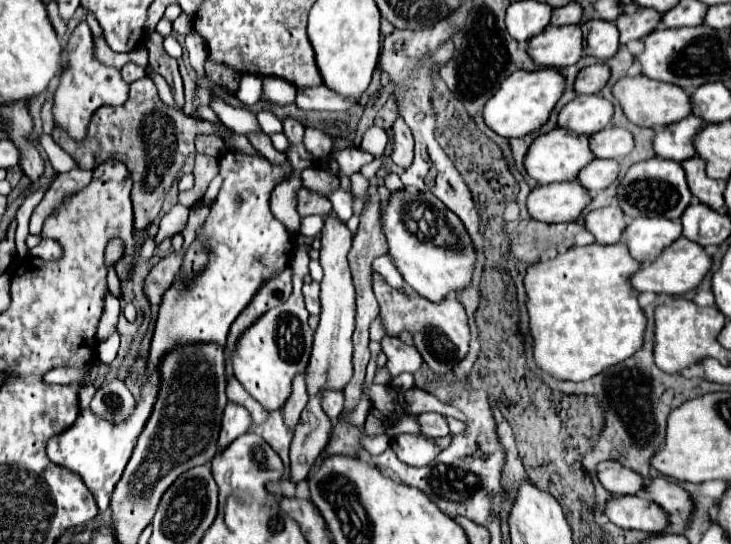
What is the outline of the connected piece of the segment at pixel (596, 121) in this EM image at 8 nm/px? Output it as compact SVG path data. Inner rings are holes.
M600 94L576 96L558 114L558 126L574 130L578 134L596 134L610 124L614 116L614 104Z

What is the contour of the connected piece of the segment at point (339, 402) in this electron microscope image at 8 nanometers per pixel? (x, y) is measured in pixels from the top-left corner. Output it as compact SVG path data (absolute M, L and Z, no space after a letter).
M330 390L330 392L324 394L324 398L322 398L322 408L324 408L324 412L326 412L332 420L338 418L342 406L344 406L344 396L342 396L342 392L332 392L332 390Z

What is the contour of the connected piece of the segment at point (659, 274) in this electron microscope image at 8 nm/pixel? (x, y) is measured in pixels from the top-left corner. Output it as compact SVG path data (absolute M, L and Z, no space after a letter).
M678 238L672 246L664 250L660 260L652 264L642 264L642 268L632 276L632 286L638 292L656 292L656 294L670 294L670 296L682 296L694 288L700 286L708 270L712 268L712 256L706 254L706 250L688 240L688 238Z

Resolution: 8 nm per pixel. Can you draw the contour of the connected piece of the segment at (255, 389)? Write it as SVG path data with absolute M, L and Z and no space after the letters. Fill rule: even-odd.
M294 272L292 276L294 290L290 298L284 304L268 310L262 318L258 318L256 324L252 324L242 334L232 354L236 380L268 412L280 410L286 404L292 392L294 376L304 372L310 360L314 330L308 326L308 310L304 308L304 296L302 296L302 284L306 274L308 272Z

